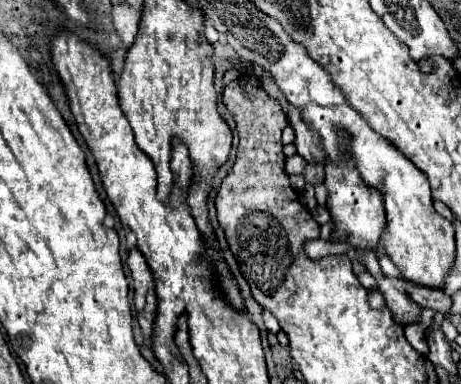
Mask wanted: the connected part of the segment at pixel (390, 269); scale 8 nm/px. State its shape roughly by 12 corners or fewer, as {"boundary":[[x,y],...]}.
{"boundary":[[387,255],[378,261],[384,275],[400,277],[399,269]]}

